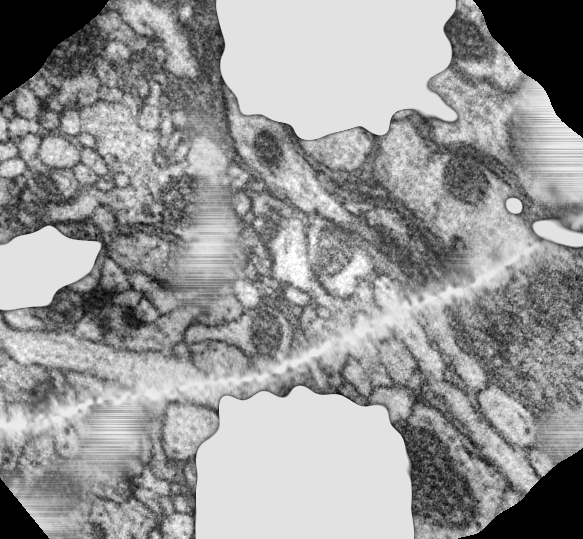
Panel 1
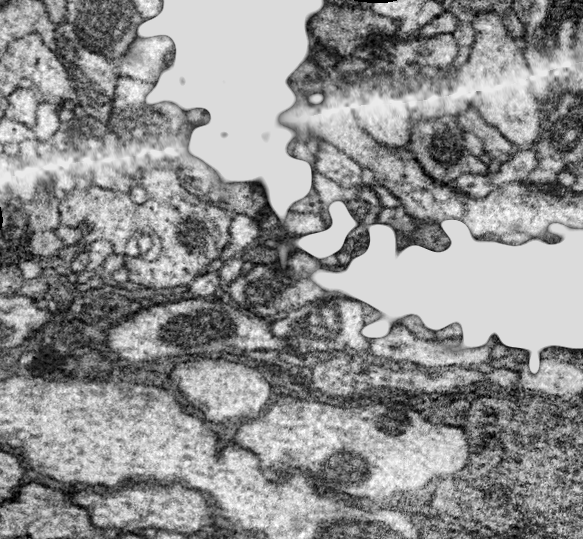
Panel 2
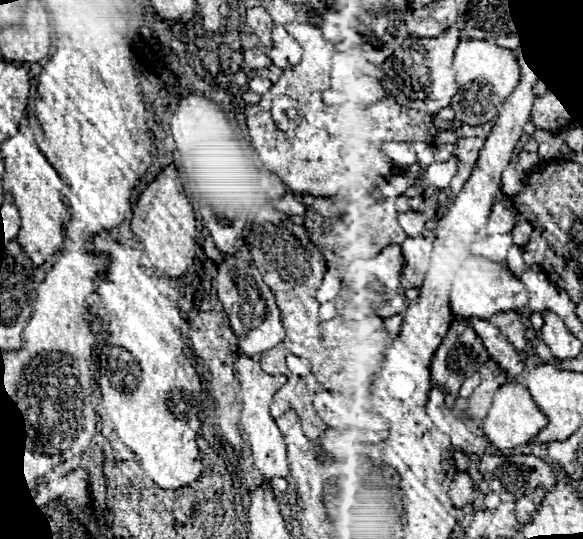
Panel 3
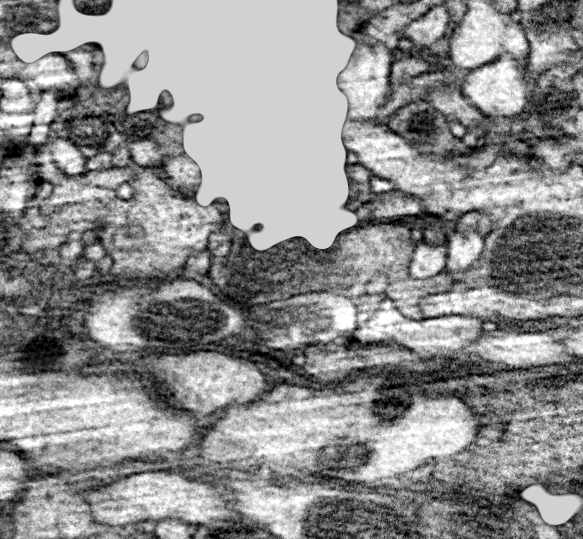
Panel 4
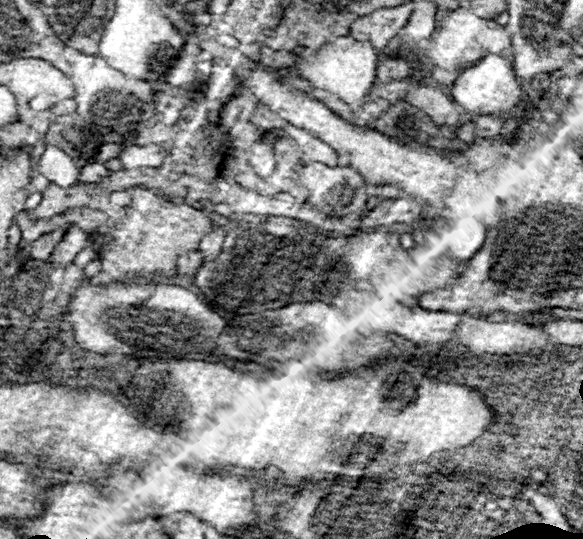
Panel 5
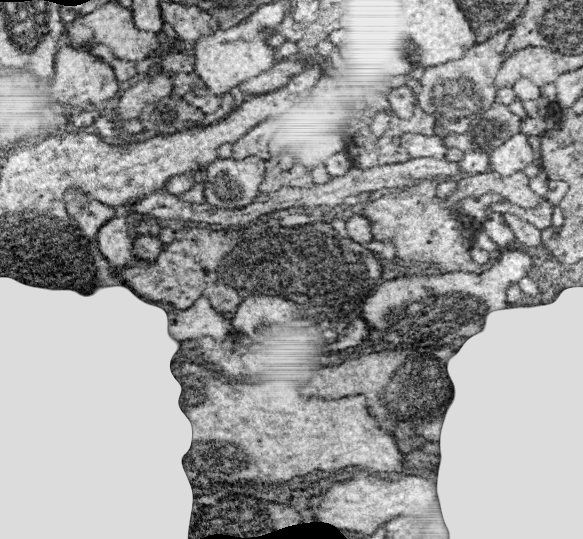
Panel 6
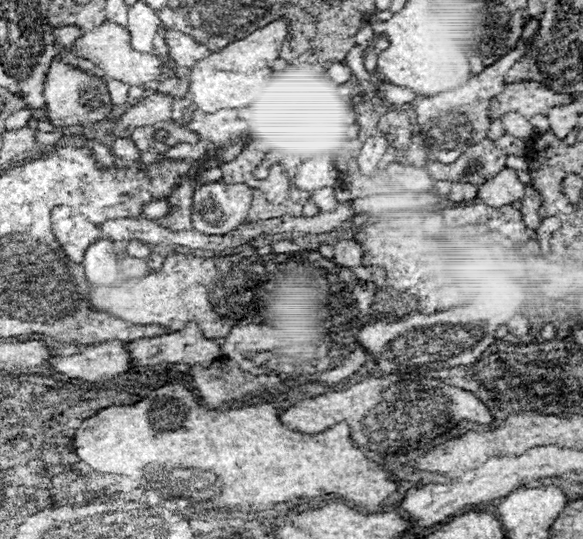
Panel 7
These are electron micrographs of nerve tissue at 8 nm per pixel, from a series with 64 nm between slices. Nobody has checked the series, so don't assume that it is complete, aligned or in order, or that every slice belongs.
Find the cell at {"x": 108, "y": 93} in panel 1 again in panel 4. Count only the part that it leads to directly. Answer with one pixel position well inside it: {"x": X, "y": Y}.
{"x": 77, "y": 219}

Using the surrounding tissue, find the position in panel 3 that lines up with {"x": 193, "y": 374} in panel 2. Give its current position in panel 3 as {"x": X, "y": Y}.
{"x": 174, "y": 197}

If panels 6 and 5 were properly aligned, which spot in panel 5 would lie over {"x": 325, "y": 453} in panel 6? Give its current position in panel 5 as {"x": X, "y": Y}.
{"x": 262, "y": 449}

